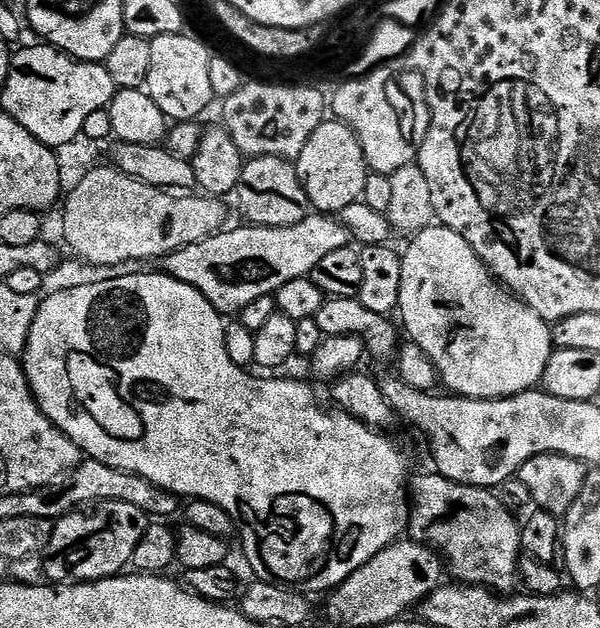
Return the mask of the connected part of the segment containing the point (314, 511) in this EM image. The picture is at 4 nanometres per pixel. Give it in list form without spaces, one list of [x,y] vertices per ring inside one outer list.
[[[155,271],[155,273],[126,273],[123,277],[110,277],[107,281],[90,281],[87,285],[74,285],[71,289],[62,289],[59,293],[52,294],[51,297],[45,297],[41,298],[36,311],[36,319],[32,323],[32,331],[28,335],[28,343],[24,354],[26,378],[30,384],[30,390],[34,393],[34,398],[38,400],[38,406],[44,411],[44,415],[48,415],[48,419],[52,419],[52,423],[56,428],[64,435],[68,435],[68,439],[72,439],[72,443],[76,443],[79,450],[89,460],[108,463],[108,467],[116,467],[120,471],[128,471],[129,473],[140,475],[152,483],[156,483],[156,487],[160,487],[169,493],[175,493],[180,499],[207,501],[208,503],[216,503],[216,507],[224,507],[224,511],[228,511],[228,515],[233,517],[241,528],[242,525],[246,528],[246,561],[250,564],[250,569],[254,572],[253,576],[257,580],[271,581],[277,585],[287,585],[288,588],[299,590],[307,595],[322,592],[322,594],[325,594],[327,591],[337,589],[340,583],[344,583],[348,579],[348,575],[352,575],[352,571],[364,567],[364,563],[368,563],[368,559],[380,555],[380,551],[384,551],[388,546],[394,544],[409,530],[410,499],[406,472],[410,469],[410,461],[402,454],[401,447],[392,438],[385,437],[382,434],[385,432],[379,431],[375,426],[366,425],[363,421],[358,421],[352,415],[341,411],[329,413],[328,410],[321,409],[318,406],[318,397],[314,394],[314,389],[310,385],[293,385],[288,378],[278,377],[282,375],[262,376],[266,378],[253,377],[249,368],[232,363],[232,359],[228,355],[228,347],[226,346],[227,322],[224,320],[223,314],[219,313],[216,307],[212,307],[212,303],[208,303],[208,299],[204,299],[204,295],[200,295],[200,291],[196,291],[196,287],[188,287],[188,283],[180,283],[175,277],[169,277],[164,272]]]

